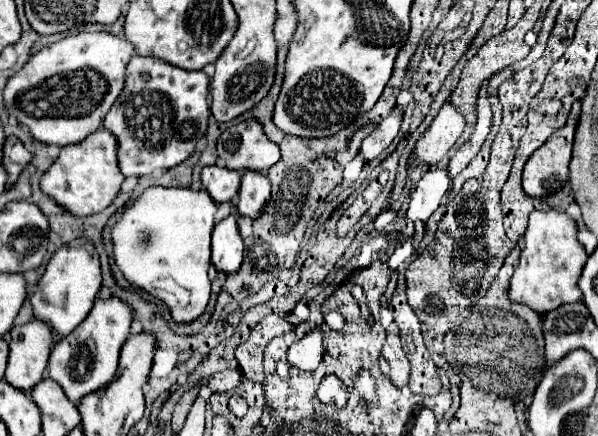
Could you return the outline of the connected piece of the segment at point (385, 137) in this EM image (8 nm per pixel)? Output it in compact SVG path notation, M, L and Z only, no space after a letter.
M392 108L392 112L378 124L378 128L362 142L360 154L364 156L366 162L374 160L390 146L390 142L400 132L400 124L402 124L402 112L398 108Z

